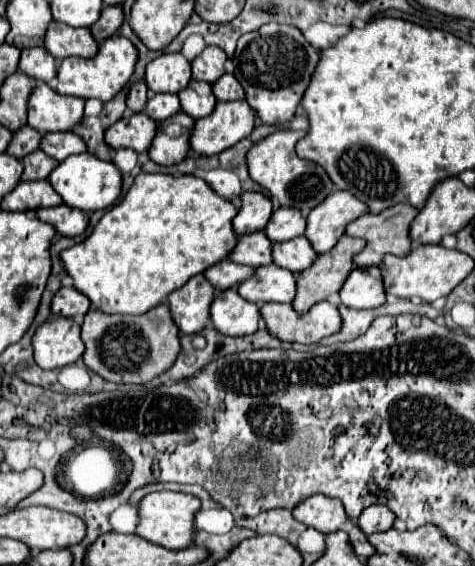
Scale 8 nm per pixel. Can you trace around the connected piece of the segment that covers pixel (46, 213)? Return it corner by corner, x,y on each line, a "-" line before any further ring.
66,204
36,210
36,218
44,220
46,224
52,224
60,236
78,236
88,226
88,216
82,210
70,208

